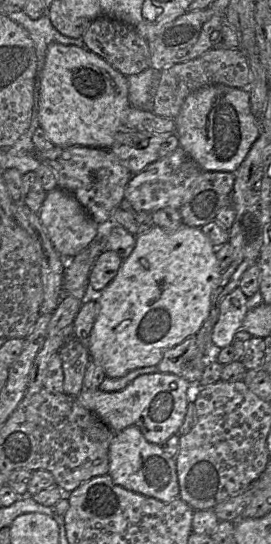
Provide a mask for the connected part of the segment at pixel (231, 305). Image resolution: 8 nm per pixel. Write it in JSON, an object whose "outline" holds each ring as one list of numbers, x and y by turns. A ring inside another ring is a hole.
{"outline":[[237,287,221,302,219,318,212,331,213,352,232,344,234,335,241,330,248,312,247,300]]}

